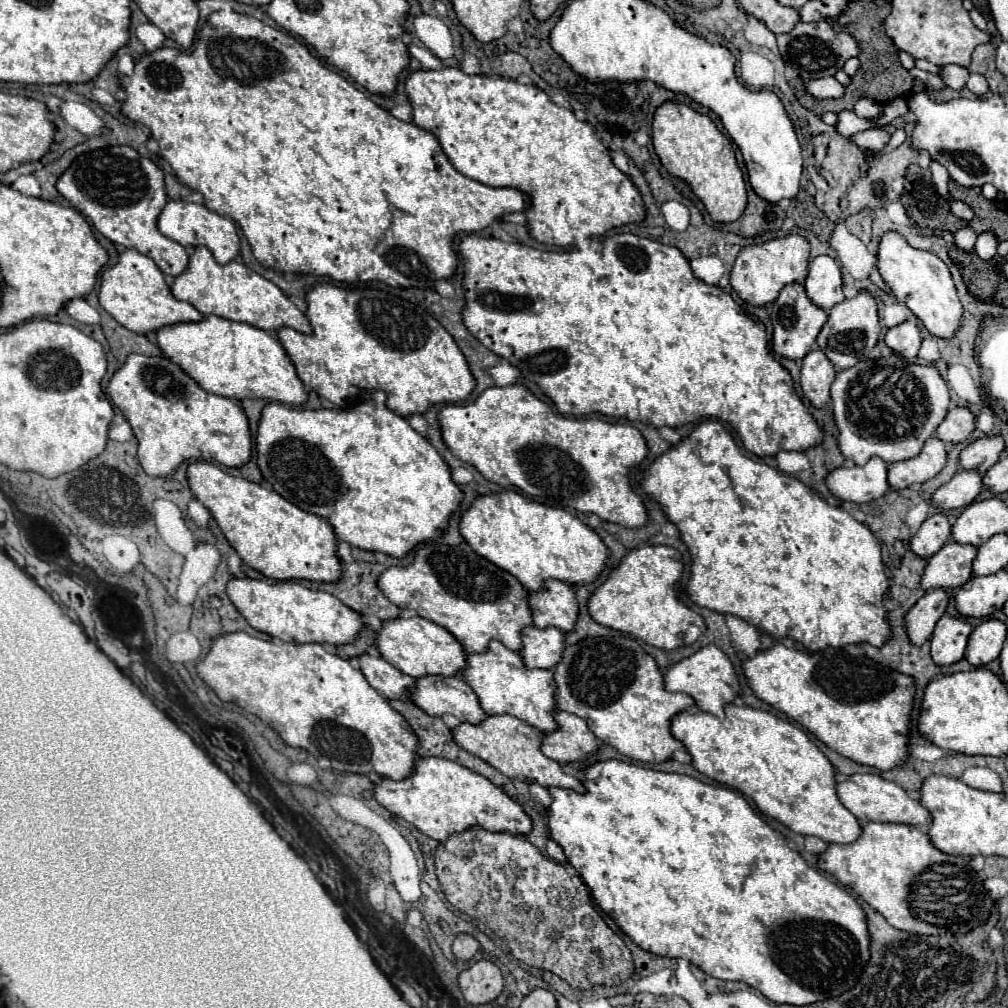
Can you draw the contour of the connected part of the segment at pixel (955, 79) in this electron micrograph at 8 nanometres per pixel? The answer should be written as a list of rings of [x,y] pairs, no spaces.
[[[944,66],[942,70],[942,80],[952,88],[952,90],[964,90],[966,88],[966,80],[970,76],[970,72],[966,68],[960,68],[960,66]]]

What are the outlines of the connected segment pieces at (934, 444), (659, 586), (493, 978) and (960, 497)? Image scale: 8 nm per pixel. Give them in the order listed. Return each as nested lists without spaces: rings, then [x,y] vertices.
[[[932,436],[930,440],[926,440],[920,456],[890,464],[888,484],[894,490],[904,490],[914,484],[924,484],[946,466],[946,458],[948,458],[946,444],[940,438]]]
[[[642,546],[628,552],[610,578],[592,594],[588,610],[592,618],[608,628],[626,632],[662,650],[678,650],[694,644],[704,632],[704,618],[680,602],[676,584],[684,572],[682,554],[670,546]]]
[[[478,960],[458,976],[460,990],[468,1004],[488,1004],[504,988],[500,968],[490,960]]]
[[[960,470],[950,482],[946,482],[934,492],[932,504],[936,504],[940,510],[966,508],[976,500],[976,496],[982,490],[984,484],[982,484],[982,474],[978,470]]]

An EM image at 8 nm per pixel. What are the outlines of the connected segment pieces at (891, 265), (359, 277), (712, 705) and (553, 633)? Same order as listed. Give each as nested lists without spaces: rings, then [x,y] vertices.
[[[884,232],[878,242],[878,272],[896,298],[922,320],[928,332],[940,338],[950,338],[960,328],[962,304],[958,300],[948,266],[936,254],[912,248],[898,232]]]
[[[222,10],[214,12],[210,20],[204,24],[200,38],[190,48],[190,52],[182,52],[176,56],[174,48],[158,48],[154,52],[144,54],[136,66],[132,76],[120,76],[122,86],[126,92],[126,100],[122,104],[122,112],[144,126],[150,128],[152,138],[160,146],[160,154],[168,164],[174,168],[178,180],[198,190],[204,196],[206,208],[230,216],[234,222],[240,224],[246,240],[252,246],[256,260],[272,268],[280,274],[310,274],[310,276],[328,276],[334,282],[352,284],[352,282],[386,282],[392,288],[420,288],[420,290],[434,290],[436,280],[450,280],[458,268],[458,256],[454,252],[454,236],[470,234],[492,226],[494,222],[502,220],[504,214],[524,212],[530,206],[528,194],[516,188],[492,188],[480,184],[462,172],[458,172],[450,160],[446,158],[444,150],[440,148],[438,140],[418,128],[416,124],[402,122],[394,118],[390,112],[382,110],[370,98],[366,98],[350,80],[346,80],[340,72],[332,70],[326,62],[310,52],[306,44],[298,38],[274,30],[252,16],[238,16],[236,12]]]
[[[708,644],[706,648],[698,650],[690,658],[674,664],[668,670],[668,674],[664,676],[664,684],[666,684],[666,688],[670,692],[686,692],[686,694],[690,694],[696,700],[698,708],[702,708],[704,712],[710,712],[710,714],[718,716],[720,720],[726,718],[724,708],[730,702],[734,702],[736,696],[740,696],[740,680],[738,680],[736,670],[732,668],[732,662],[714,644]]]
[[[524,628],[522,630],[522,658],[526,668],[544,668],[544,670],[554,670],[556,664],[562,662],[564,654],[564,642],[566,634],[560,632],[558,628]]]

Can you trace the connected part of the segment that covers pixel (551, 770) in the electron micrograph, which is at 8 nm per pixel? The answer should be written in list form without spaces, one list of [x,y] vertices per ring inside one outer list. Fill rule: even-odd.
[[[502,714],[502,716],[488,716],[482,724],[474,726],[474,724],[460,724],[458,728],[452,730],[454,732],[454,740],[458,746],[462,746],[464,750],[468,750],[474,756],[480,756],[482,760],[486,760],[490,766],[494,766],[496,770],[500,770],[502,774],[516,778],[516,780],[524,780],[524,782],[538,782],[544,788],[552,788],[552,786],[560,786],[560,788],[570,788],[578,794],[586,792],[584,784],[580,780],[576,780],[574,776],[568,776],[562,766],[544,756],[542,754],[542,740],[544,740],[544,732],[538,730],[536,726],[530,726],[514,716]]]

